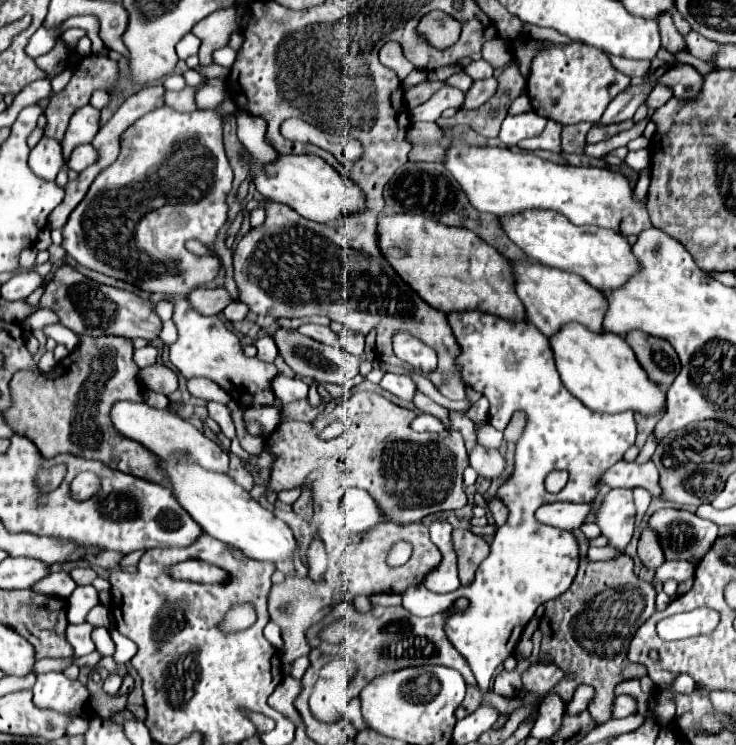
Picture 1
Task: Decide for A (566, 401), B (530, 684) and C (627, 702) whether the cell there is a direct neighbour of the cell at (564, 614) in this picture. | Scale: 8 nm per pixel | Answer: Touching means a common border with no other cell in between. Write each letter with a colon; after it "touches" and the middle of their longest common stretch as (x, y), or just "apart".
A: touches (576, 570)
B: touches (562, 671)
C: touches (612, 707)

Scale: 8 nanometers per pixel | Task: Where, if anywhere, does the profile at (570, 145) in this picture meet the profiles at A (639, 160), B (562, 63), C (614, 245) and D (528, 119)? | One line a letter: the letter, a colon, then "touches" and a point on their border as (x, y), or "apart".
A: apart
B: touches (578, 122)
C: apart
D: apart

